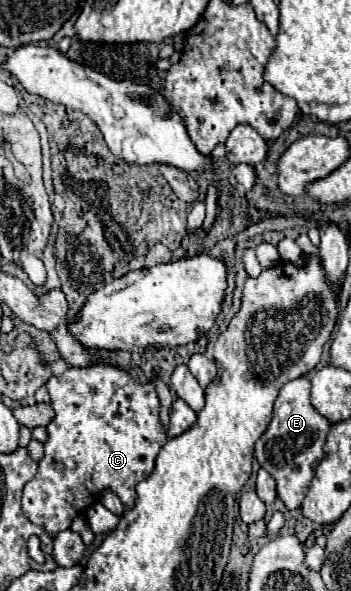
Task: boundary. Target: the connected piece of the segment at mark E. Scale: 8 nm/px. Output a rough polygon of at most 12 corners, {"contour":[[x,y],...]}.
{"contour":[[310,381],[274,401],[256,459],[288,509],[300,507],[324,457],[328,419]]}

